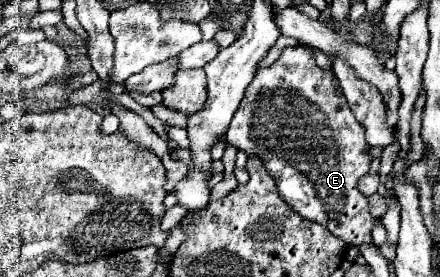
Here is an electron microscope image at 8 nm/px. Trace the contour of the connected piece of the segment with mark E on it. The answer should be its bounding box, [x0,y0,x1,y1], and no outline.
[228,48,376,246]

